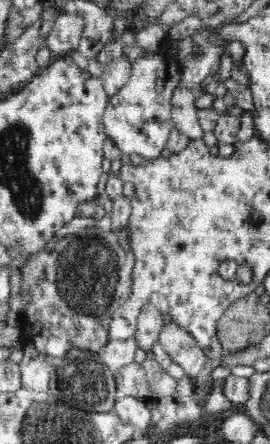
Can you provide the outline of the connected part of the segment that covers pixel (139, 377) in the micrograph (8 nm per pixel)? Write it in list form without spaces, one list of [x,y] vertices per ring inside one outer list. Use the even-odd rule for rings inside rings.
[[[132,362],[129,364],[126,364],[123,367],[118,368],[115,372],[113,372],[113,378],[116,381],[116,388],[117,388],[117,392],[116,392],[116,402],[115,402],[115,406],[116,407],[116,403],[118,403],[118,401],[122,401],[122,399],[124,399],[124,397],[134,397],[135,399],[140,399],[142,400],[142,397],[148,397],[148,379],[146,378],[146,372],[144,372],[144,368],[142,368],[141,364],[138,364],[137,362]]]

